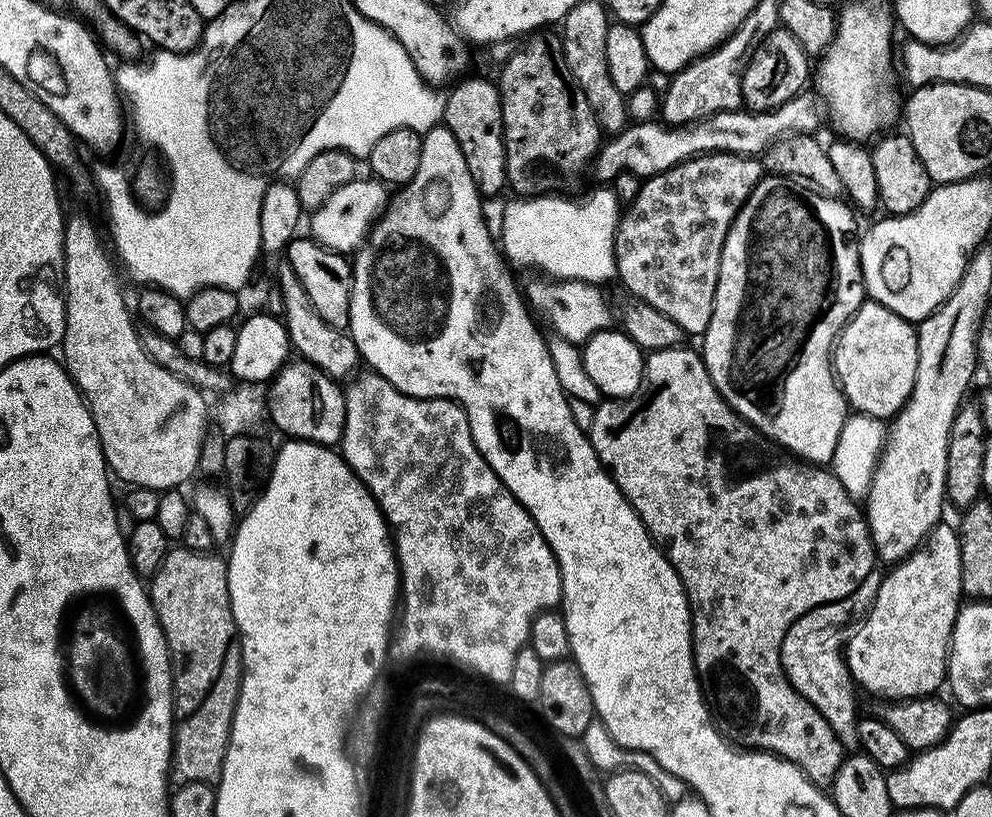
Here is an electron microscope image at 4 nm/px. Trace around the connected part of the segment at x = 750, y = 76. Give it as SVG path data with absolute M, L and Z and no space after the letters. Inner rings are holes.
M778 26L773 32L766 34L766 38L760 43L758 50L754 50L754 54L746 66L742 80L742 94L744 95L742 104L745 109L753 112L775 112L786 102L790 102L796 96L801 95L807 84L809 87L810 58L806 54L806 50L802 50L802 42L798 42L798 38L794 38L794 34L790 34L790 30Z

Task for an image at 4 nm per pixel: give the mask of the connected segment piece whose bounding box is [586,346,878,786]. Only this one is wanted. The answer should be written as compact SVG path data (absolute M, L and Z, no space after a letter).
M686 347L649 351L644 357L644 380L636 394L627 398L601 399L600 403L595 405L594 422L590 422L590 430L586 435L594 446L601 466L607 470L632 509L640 515L648 535L672 563L672 569L678 574L684 592L688 595L688 609L692 611L692 657L696 663L696 675L700 677L701 685L710 692L712 688L713 694L716 695L711 697L710 708L715 719L723 725L723 735L741 749L770 752L781 760L789 760L793 766L801 768L813 784L828 786L832 784L846 757L845 746L834 734L830 722L826 722L820 711L810 702L806 702L806 698L802 698L802 694L798 694L798 690L788 681L780 651L786 638L786 630L790 630L790 626L798 622L802 614L819 604L829 604L854 594L854 590L862 586L866 574L870 574L870 570L877 567L878 557L872 546L872 535L868 532L868 521L861 505L860 508L856 505L859 504L857 497L852 496L846 486L842 486L842 482L838 482L835 472L785 454L761 436L760 431L752 424L743 420L724 401L722 394L714 386L703 355L697 349L695 352L694 349Z

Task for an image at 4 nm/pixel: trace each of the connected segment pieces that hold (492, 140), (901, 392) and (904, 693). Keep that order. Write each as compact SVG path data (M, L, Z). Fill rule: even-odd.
M488 78L478 79L482 80L461 79L455 85L457 88L447 93L442 124L450 130L450 134L454 134L454 138L458 138L458 146L462 146L462 158L466 158L466 166L470 166L470 178L474 178L481 197L488 198L498 195L504 183L509 183L510 177L504 153L500 89Z
M866 302L848 319L831 355L837 381L857 413L892 418L907 403L918 371L917 329L886 306Z
M941 522L935 528L930 530L930 534L924 537L924 541L920 543L920 547L913 550L906 559L893 563L892 569L884 572L884 581L878 590L878 598L874 602L872 609L868 611L859 628L852 633L852 637L848 639L848 647L846 649L846 659L848 661L848 672L852 675L853 681L861 689L865 688L868 692L873 692L876 696L884 696L885 701L893 700L913 700L915 696L930 696L937 690L936 687L943 685L946 680L948 671L948 648L952 645L952 631L954 630L954 622L956 616L960 613L962 603L962 558L960 557L960 534L955 527L952 528L947 522Z

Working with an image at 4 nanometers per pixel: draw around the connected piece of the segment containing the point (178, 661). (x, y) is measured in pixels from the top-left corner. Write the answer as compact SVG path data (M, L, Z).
M183 546L173 547L166 554L160 569L150 577L152 605L171 654L173 693L196 692L194 696L197 701L206 698L210 686L214 686L214 678L218 678L218 670L222 670L226 650L237 635L228 593L228 566L223 555L216 555L212 552L195 552Z

